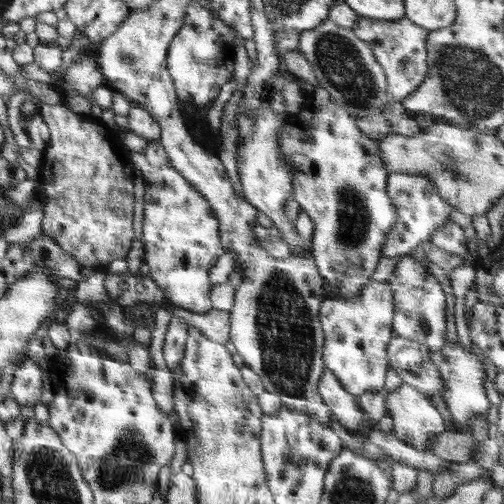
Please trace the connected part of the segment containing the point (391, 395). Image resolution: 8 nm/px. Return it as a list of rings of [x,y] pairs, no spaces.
[[[402,383],[396,390],[387,393],[386,415],[392,417],[392,434],[420,452],[429,450],[429,444],[435,434],[446,432],[443,416],[433,406],[431,398],[406,383]]]

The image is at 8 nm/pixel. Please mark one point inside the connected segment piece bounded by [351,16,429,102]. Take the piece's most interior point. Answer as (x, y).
(399, 45)

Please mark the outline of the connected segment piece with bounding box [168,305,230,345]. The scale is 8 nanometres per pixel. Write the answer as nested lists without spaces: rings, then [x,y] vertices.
[[[171,305],[168,312],[172,316],[184,319],[190,327],[202,332],[206,338],[226,345],[229,342],[230,314],[222,310],[212,309],[208,313],[197,314]]]

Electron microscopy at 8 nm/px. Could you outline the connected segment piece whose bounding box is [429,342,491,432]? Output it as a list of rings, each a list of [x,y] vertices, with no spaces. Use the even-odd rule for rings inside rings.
[[[446,342],[446,346],[442,346],[440,350],[429,350],[429,359],[442,377],[446,406],[448,407],[448,412],[452,415],[455,428],[460,432],[467,430],[469,420],[474,415],[478,415],[478,417],[482,415],[486,419],[488,409],[491,406],[484,389],[484,378],[487,375],[484,363],[478,359],[476,354],[464,350],[460,343],[458,346],[454,346],[454,344]]]

